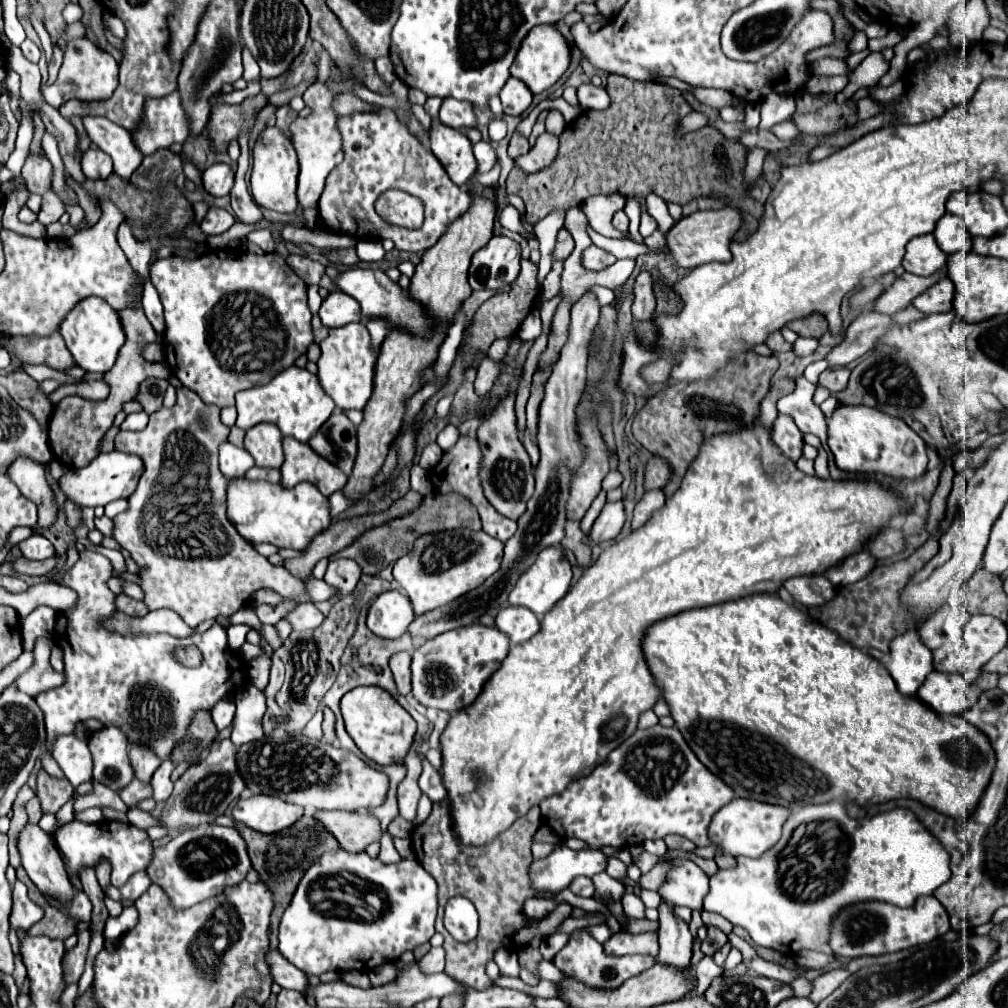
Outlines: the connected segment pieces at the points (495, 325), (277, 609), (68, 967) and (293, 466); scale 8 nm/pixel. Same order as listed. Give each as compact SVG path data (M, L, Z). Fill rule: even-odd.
M522 260L520 266L522 266L520 274L518 274L516 282L512 284L512 288L504 294L494 294L490 300L486 300L476 310L472 326L466 330L466 338L464 338L464 344L462 344L462 356L464 356L466 368L472 368L476 358L478 358L478 352L486 354L494 340L514 336L518 332L520 324L524 322L524 318L534 310L536 298L540 294L540 290L538 290L538 268L530 260Z
M284 602L284 604L280 604L280 606L262 604L262 606L254 606L254 610L256 610L256 616L260 618L262 624L276 624L276 622L286 614L286 610L290 610L290 608L294 608L294 606L296 606L294 602Z
M78 930L78 944L66 952L64 960L62 960L62 968L64 968L64 984L70 986L74 982L80 980L84 966L86 966L86 956L88 956L88 946L90 946L90 930Z
M284 438L284 464L282 464L282 480L284 488L294 488L298 482L314 484L324 496L330 496L346 486L348 476L336 470L330 462L316 456L308 444L302 444L294 438Z

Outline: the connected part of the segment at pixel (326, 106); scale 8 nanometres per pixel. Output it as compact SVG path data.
M314 82L308 86L304 92L304 102L306 106L312 108L312 114L308 118L296 118L290 126L292 132L292 142L298 152L300 160L300 176L298 176L298 206L304 214L308 208L316 208L316 202L320 200L320 194L324 190L326 178L332 172L334 166L342 162L342 138L340 132L336 130L336 114L330 110L330 104L334 100L334 92L326 88L322 82Z

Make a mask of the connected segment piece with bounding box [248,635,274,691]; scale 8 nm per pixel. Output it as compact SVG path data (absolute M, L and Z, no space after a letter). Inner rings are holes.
M261 636L261 649L263 654L249 662L249 678L259 690L264 691L269 682L269 674L271 668L271 657L273 649L268 645L264 637Z

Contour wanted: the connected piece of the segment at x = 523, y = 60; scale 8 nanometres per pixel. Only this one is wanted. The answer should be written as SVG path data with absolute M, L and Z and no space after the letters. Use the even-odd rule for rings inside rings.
M542 24L542 26L532 28L528 36L524 38L516 54L516 60L510 68L510 74L522 80L530 88L532 94L540 94L548 90L550 86L554 86L560 80L560 76L568 70L568 66L570 66L570 50L568 50L566 38L552 24Z

